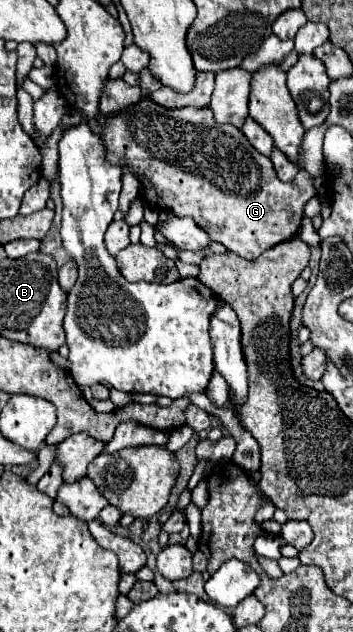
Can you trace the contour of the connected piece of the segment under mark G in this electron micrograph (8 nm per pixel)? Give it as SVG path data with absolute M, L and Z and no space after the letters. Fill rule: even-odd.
M142 99L134 107L104 119L102 127L108 159L112 163L120 163L140 179L142 199L148 205L154 209L168 207L180 217L190 215L212 241L222 243L228 251L244 259L258 259L262 251L292 239L292 233L298 233L300 229L304 203L318 193L316 187L312 189L314 179L306 171L300 171L296 179L282 183L276 177L272 161L266 155L260 155L240 129L216 123L210 109L164 109L150 99Z

